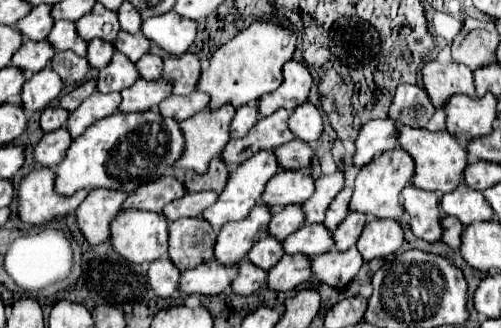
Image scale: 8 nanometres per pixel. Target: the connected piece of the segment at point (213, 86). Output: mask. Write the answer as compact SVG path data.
M261 21L251 23L245 31L237 33L231 41L227 41L213 53L213 57L209 59L209 67L201 71L195 89L211 97L209 109L219 109L227 103L237 109L245 103L253 103L281 85L281 67L291 59L293 51L295 51L293 29Z

